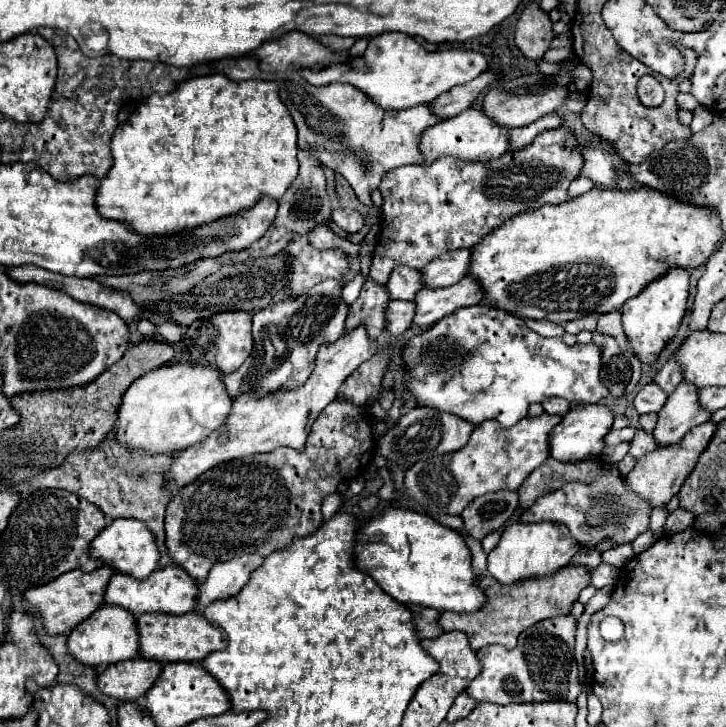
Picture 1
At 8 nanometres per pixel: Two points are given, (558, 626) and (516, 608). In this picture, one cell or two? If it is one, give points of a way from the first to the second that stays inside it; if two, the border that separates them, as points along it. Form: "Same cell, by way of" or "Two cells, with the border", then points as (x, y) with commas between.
Two cells, with the border (480, 649), (488, 645), (499, 645), (512, 650), (517, 645), (519, 636), (528, 627), (532, 627), (532, 625), (544, 621), (544, 619), (570, 614)

